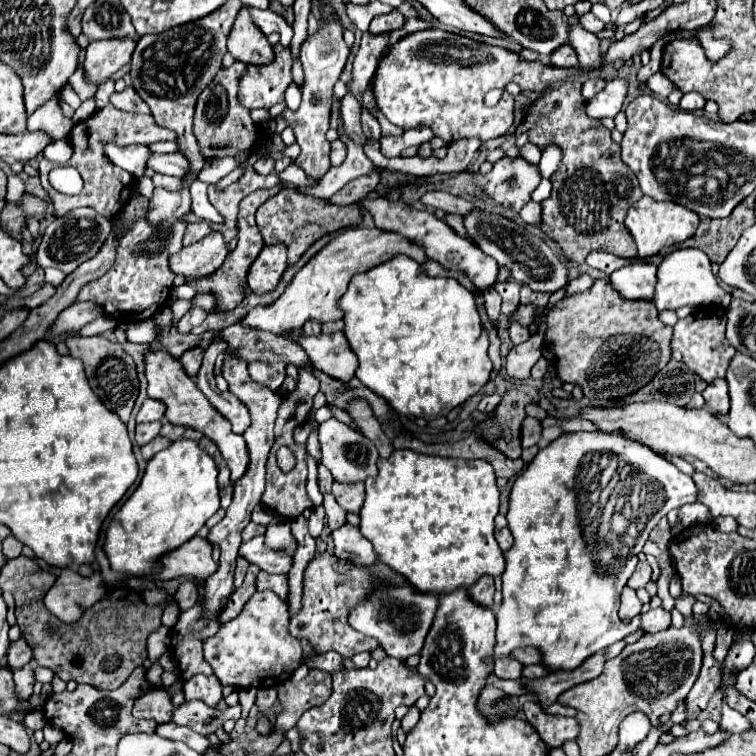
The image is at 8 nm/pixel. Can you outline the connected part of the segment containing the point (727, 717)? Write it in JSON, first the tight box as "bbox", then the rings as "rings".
{"bbox":[719,698,751,734],"rings":[[[725,698],[722,700],[721,722],[719,722],[719,726],[721,726],[721,730],[731,732],[731,734],[733,734],[733,732],[741,732],[741,730],[751,728],[749,720],[743,718],[743,716],[741,716],[739,712],[735,712],[733,708],[729,708]]]}

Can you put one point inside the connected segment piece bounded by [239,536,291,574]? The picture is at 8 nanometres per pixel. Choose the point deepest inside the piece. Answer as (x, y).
(255, 552)

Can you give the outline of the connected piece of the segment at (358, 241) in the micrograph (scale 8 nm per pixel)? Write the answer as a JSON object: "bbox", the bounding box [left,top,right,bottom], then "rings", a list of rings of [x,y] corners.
{"bbox":[241,228,427,336],"rings":[[[347,228],[343,230],[337,238],[329,240],[289,282],[285,292],[267,306],[253,306],[241,320],[241,326],[257,328],[271,332],[275,336],[289,336],[295,330],[301,330],[307,320],[317,320],[317,322],[333,322],[343,316],[343,312],[337,308],[337,300],[345,294],[347,284],[353,274],[365,272],[373,266],[383,264],[395,254],[405,254],[413,258],[415,262],[423,264],[427,256],[423,254],[423,248],[409,242],[407,238],[385,232],[379,228]]]}

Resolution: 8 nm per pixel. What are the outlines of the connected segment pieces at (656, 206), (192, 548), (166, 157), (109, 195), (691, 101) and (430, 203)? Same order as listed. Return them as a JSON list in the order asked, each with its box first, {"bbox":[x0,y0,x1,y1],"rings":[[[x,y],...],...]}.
[{"bbox":[625,196,699,258],"rings":[[[643,196],[637,204],[633,204],[629,208],[627,218],[625,218],[625,226],[629,228],[629,232],[635,238],[639,258],[647,258],[647,256],[659,254],[661,248],[669,248],[673,244],[681,244],[683,240],[691,238],[691,234],[695,234],[695,230],[699,226],[699,216],[695,212],[675,204],[675,202],[657,202],[649,196]]]},{"bbox":[151,536,217,580],"rings":[[[199,536],[167,552],[167,556],[163,556],[161,562],[163,572],[159,576],[151,576],[151,580],[169,580],[177,576],[193,576],[197,580],[205,580],[217,570],[217,564],[211,558],[211,544]]]},{"bbox":[147,152,191,178],"rings":[[[175,152],[175,154],[151,154],[147,166],[155,172],[177,176],[177,178],[185,178],[187,170],[191,168],[187,158],[179,152]]]},{"bbox":[39,106,177,218],"rings":[[[105,106],[101,110],[97,110],[87,122],[79,122],[73,126],[71,134],[69,134],[71,146],[73,146],[73,156],[69,160],[69,166],[77,168],[81,172],[81,178],[85,182],[83,190],[77,196],[63,196],[61,192],[57,192],[51,184],[49,184],[49,172],[55,168],[55,164],[39,162],[39,172],[41,172],[41,184],[43,188],[49,192],[53,206],[55,206],[55,214],[63,216],[69,214],[73,208],[79,206],[89,206],[93,208],[99,216],[105,218],[115,218],[123,206],[129,202],[129,198],[133,196],[133,192],[137,190],[137,180],[135,176],[131,176],[127,170],[115,166],[107,154],[105,154],[105,144],[133,144],[133,142],[143,142],[143,144],[153,144],[153,142],[163,142],[163,140],[177,140],[177,134],[173,130],[167,130],[165,126],[159,126],[155,122],[155,118],[151,118],[151,114],[133,114],[133,112],[123,112],[117,110],[113,106]]]},{"bbox":[679,92,705,110],"rings":[[[687,92],[687,94],[683,94],[679,108],[681,110],[699,110],[699,108],[703,108],[703,104],[705,104],[705,98],[701,94]]]},{"bbox":[419,192,475,214],"rings":[[[427,192],[419,198],[419,202],[427,208],[441,208],[443,212],[451,212],[451,214],[467,214],[469,210],[475,208],[475,204],[471,204],[465,198],[453,196],[449,192]]]}]

